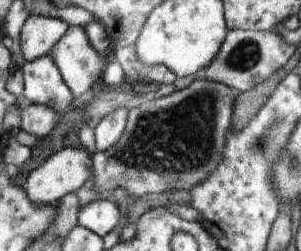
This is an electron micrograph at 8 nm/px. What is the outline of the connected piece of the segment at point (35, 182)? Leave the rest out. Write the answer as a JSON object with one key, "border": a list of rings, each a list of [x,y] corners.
{"border":[[[63,147],[48,155],[42,163],[34,167],[26,176],[24,191],[26,191],[25,195],[28,197],[28,201],[32,201],[32,205],[54,206],[66,193],[75,193],[76,190],[80,189],[92,173],[88,169],[90,161],[88,161],[86,153],[86,150]]]}

